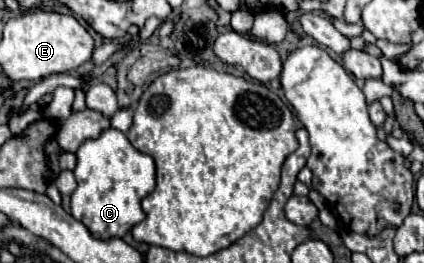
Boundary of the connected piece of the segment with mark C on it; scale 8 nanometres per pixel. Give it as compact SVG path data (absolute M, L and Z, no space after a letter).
M108 127L96 139L86 139L78 147L74 175L78 187L72 193L72 215L94 235L102 239L122 237L132 229L132 225L144 219L140 201L156 185L154 159L134 149L128 137L118 129Z

